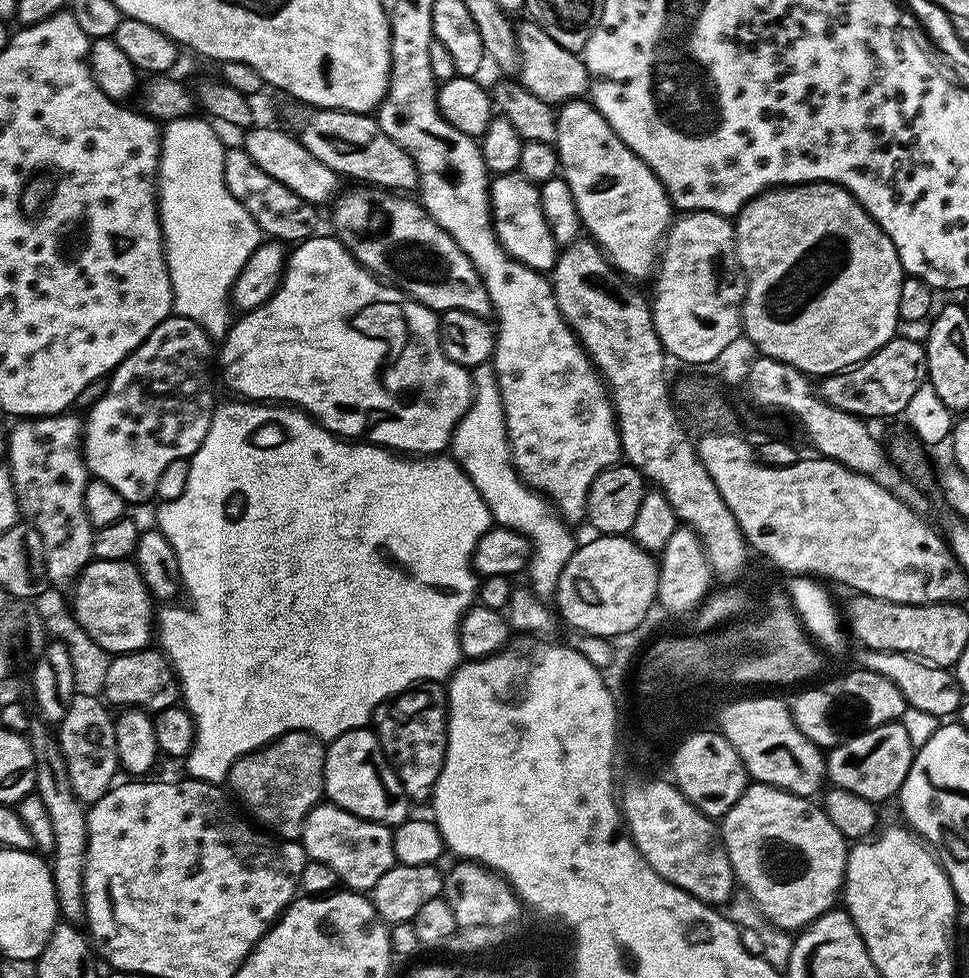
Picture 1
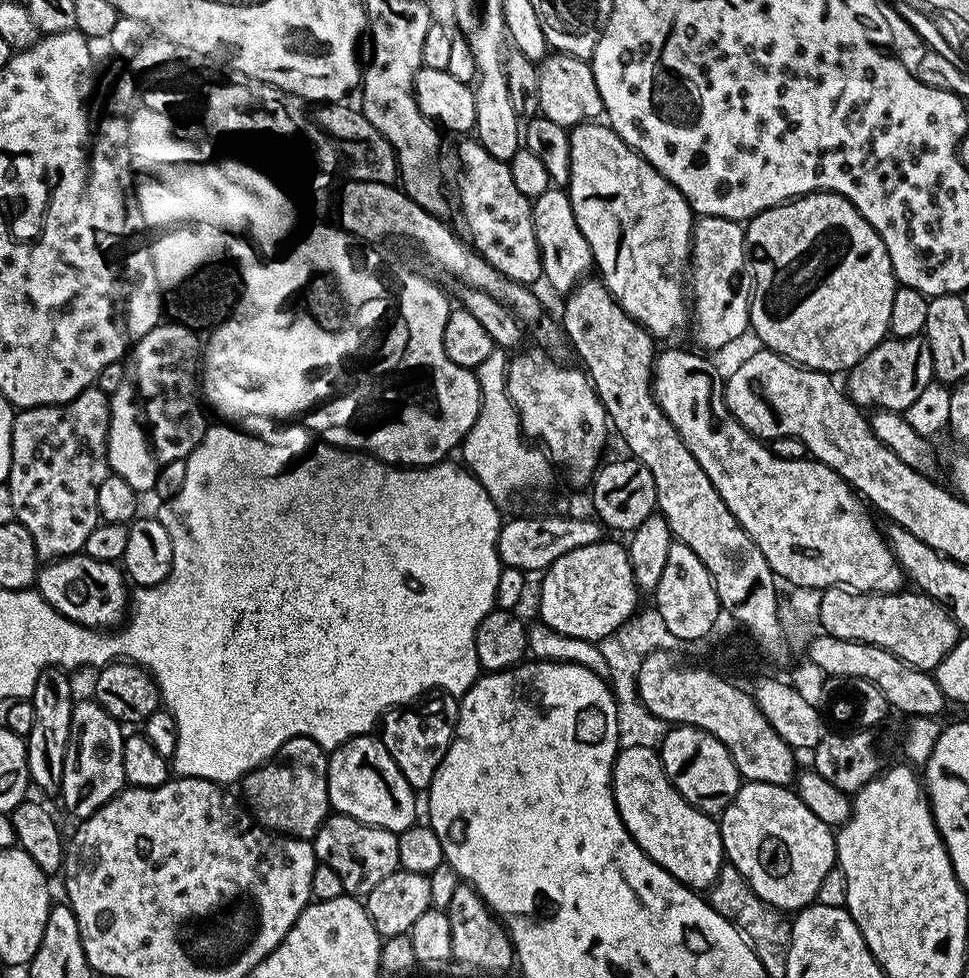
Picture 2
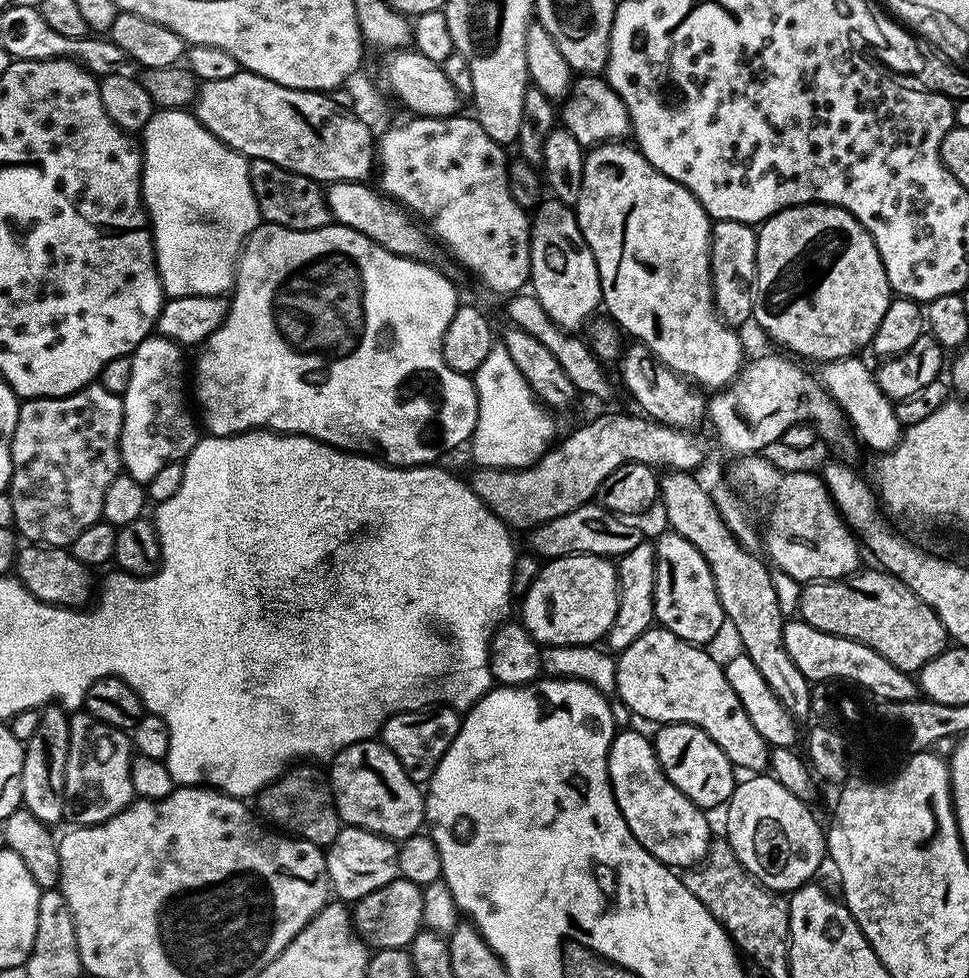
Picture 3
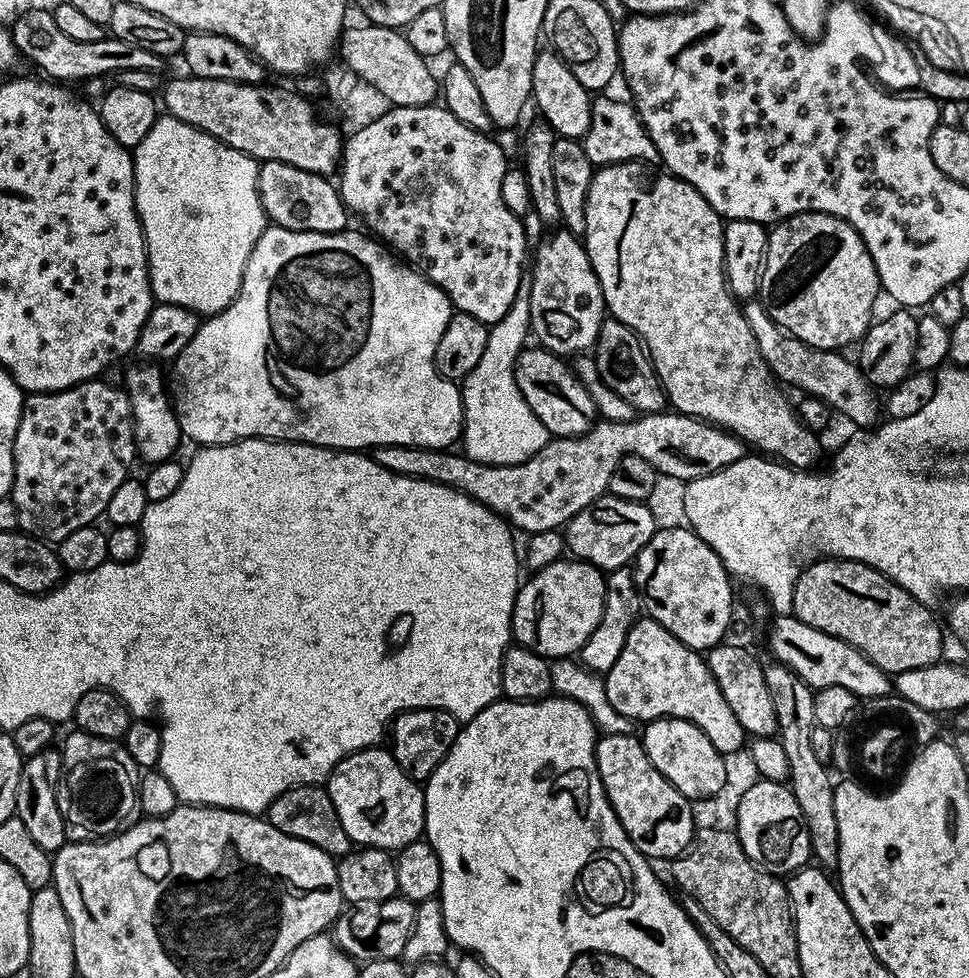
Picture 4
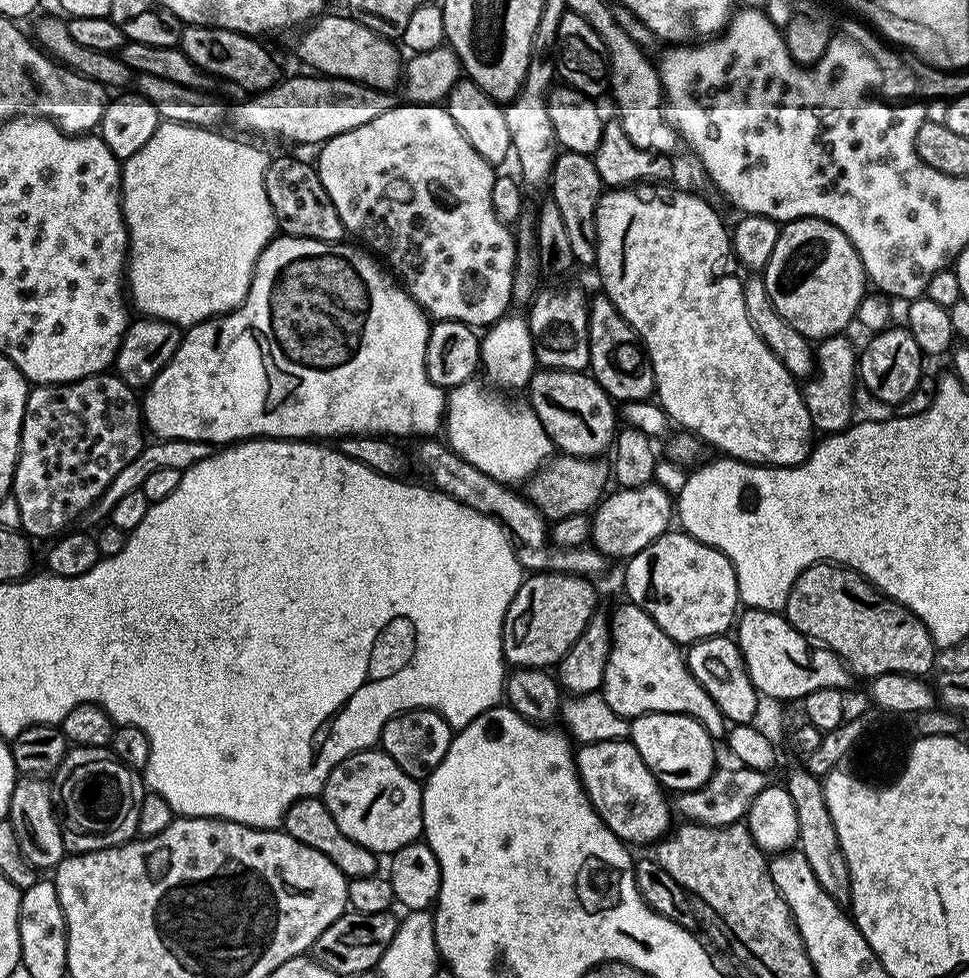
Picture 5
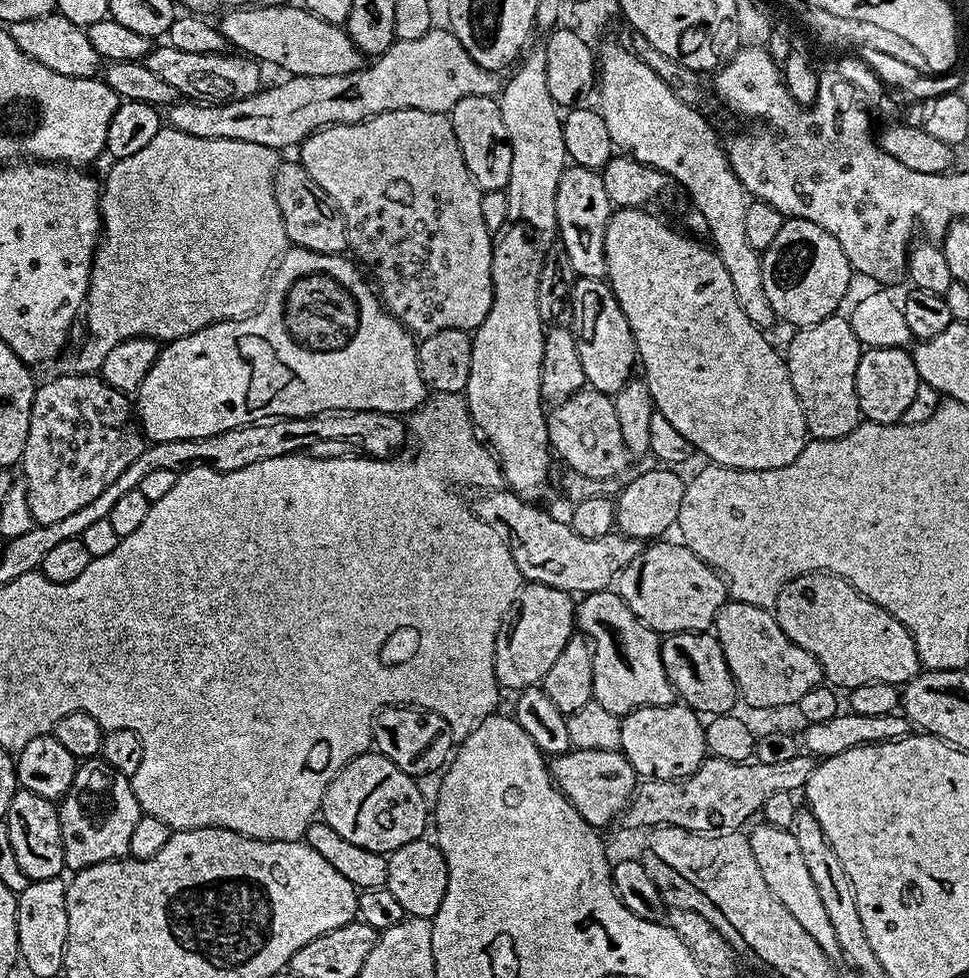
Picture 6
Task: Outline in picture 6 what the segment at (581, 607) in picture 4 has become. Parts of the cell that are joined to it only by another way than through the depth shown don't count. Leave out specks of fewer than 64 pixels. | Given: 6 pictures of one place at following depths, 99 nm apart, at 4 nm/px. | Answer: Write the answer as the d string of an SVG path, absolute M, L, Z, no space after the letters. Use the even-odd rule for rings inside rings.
M525 583L510 604L510 619L506 624L508 640L497 639L494 644L495 683L511 690L539 683L546 670L550 670L551 664L558 659L558 654L562 654L577 624L578 604L573 593L545 584Z

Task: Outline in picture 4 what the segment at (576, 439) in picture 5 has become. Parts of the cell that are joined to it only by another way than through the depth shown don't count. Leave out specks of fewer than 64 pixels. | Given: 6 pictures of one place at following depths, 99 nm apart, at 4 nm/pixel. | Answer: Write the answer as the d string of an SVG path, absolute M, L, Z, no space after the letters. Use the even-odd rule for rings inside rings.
M525 347L516 359L516 381L518 390L522 390L522 398L526 398L530 410L538 414L542 426L546 426L546 430L553 437L581 436L597 423L598 413L594 398L577 378L569 361L549 352L547 348Z

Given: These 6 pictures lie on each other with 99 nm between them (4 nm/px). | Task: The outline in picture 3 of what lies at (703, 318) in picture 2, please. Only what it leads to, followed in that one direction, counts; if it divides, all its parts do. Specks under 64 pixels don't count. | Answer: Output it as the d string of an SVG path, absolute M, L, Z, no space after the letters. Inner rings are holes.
M717 220L712 225L712 287L716 311L729 326L741 326L752 320L756 285L756 233L753 225L733 220Z

